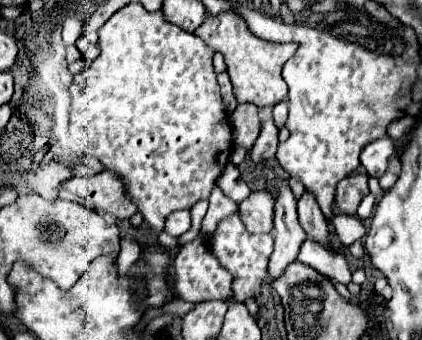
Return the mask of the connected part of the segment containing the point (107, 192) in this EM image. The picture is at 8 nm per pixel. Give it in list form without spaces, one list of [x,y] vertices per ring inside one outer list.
[[[101,171],[95,177],[73,177],[63,183],[67,191],[85,197],[95,209],[111,213],[117,219],[129,219],[137,209],[127,199],[125,181],[113,171]]]

